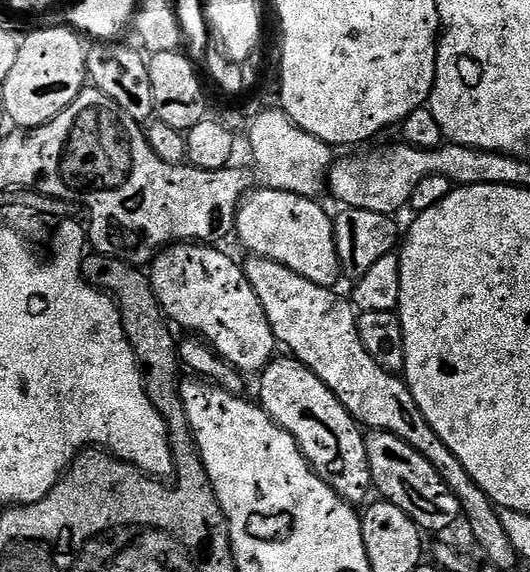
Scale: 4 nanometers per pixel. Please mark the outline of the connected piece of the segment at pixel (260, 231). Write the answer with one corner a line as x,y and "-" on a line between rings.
255,188
239,203
235,217
234,233
248,255
268,258
293,272
313,280
313,284
328,288
338,287
341,282
335,223
332,215
326,214
313,198
297,196
293,192

